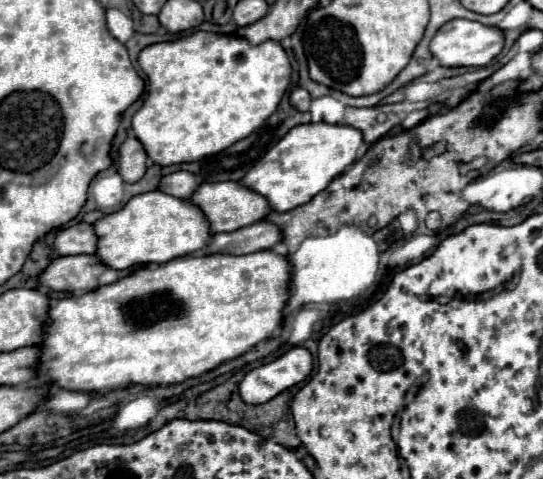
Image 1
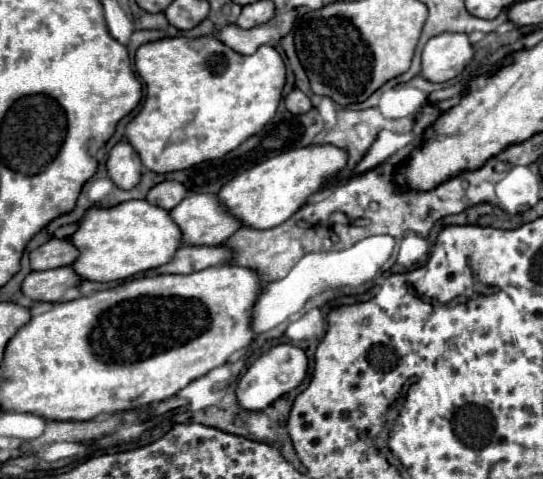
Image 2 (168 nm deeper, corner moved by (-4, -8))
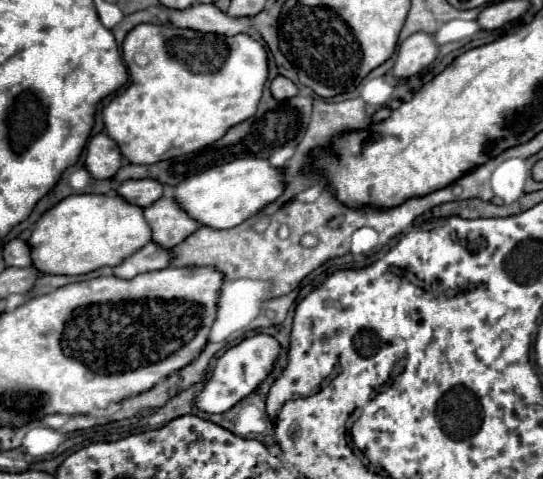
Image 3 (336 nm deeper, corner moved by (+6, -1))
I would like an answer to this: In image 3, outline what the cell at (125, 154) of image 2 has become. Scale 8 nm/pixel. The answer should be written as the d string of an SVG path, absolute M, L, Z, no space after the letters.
M98 133L90 139L86 149L88 171L94 179L110 179L122 167L122 155L116 143L106 133Z

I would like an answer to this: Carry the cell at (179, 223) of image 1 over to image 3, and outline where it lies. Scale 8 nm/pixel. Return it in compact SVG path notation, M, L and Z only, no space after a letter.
M70 195L46 211L34 225L32 237L28 245L32 249L34 267L42 273L50 275L84 275L96 271L104 265L116 267L132 255L132 251L140 251L144 243L150 243L152 231L148 231L148 223L144 223L144 209L128 203L120 195Z

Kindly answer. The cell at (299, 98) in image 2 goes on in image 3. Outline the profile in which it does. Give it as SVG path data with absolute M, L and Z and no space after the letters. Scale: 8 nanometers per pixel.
M278 75L278 77L272 81L270 91L272 91L274 99L292 99L292 97L296 97L296 95L298 95L296 85L294 85L290 79L282 77L282 75Z

